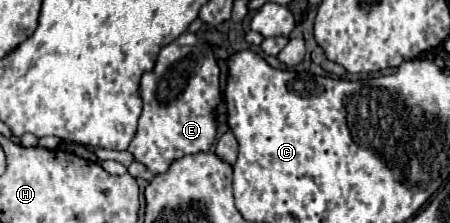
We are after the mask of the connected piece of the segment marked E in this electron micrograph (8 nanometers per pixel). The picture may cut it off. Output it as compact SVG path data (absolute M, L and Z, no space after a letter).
M183 33L179 39L173 43L165 45L157 57L157 63L151 71L143 73L139 93L143 99L143 113L139 117L137 125L137 135L133 137L129 145L129 153L137 161L141 161L151 173L163 173L171 165L171 161L189 155L189 153L201 153L201 151L211 151L215 135L217 135L217 107L223 101L221 87L219 87L219 65L215 61L213 51L205 41L201 41L193 33Z

